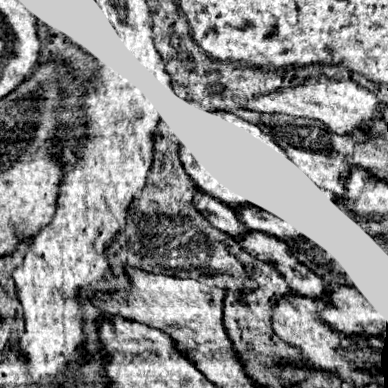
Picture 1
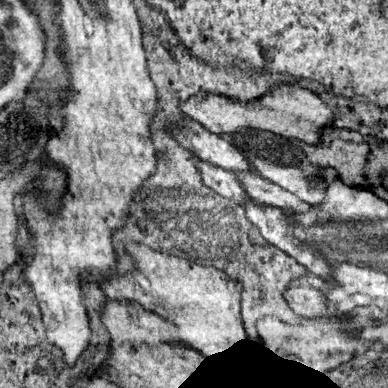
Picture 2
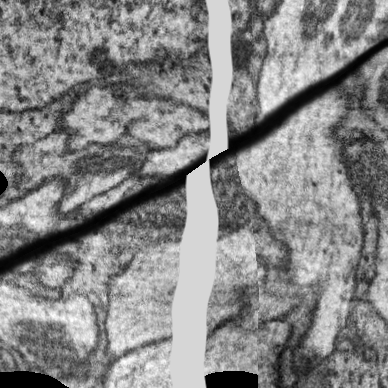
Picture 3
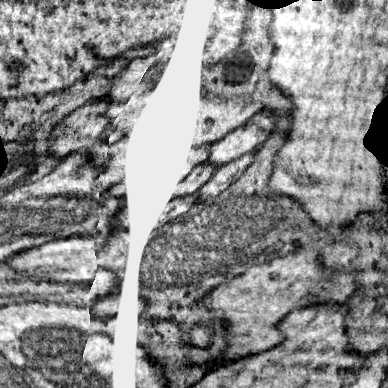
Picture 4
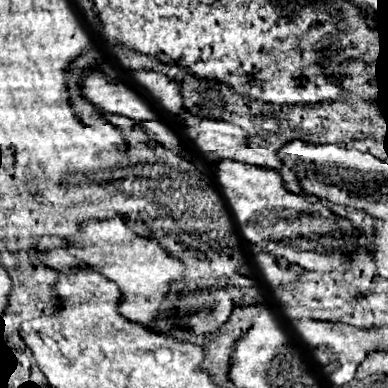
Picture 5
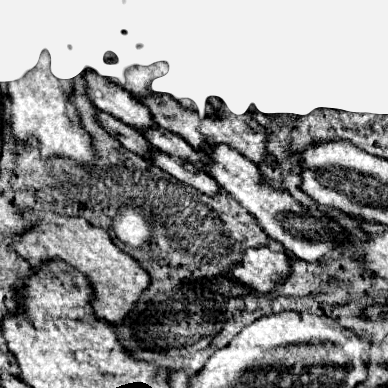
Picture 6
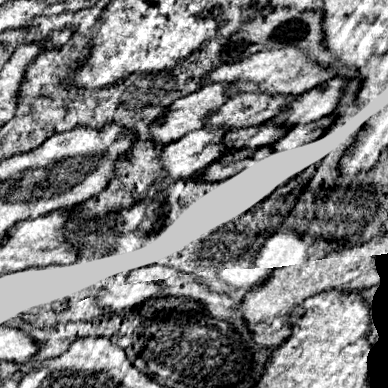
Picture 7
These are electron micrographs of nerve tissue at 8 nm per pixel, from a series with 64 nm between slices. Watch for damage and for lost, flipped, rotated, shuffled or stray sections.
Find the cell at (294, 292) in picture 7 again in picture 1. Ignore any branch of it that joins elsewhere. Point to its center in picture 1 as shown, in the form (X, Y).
(187, 309)

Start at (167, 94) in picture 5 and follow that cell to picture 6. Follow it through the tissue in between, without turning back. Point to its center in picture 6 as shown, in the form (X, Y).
(144, 73)

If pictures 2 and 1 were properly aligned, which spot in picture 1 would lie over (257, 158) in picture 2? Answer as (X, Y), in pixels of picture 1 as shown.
(273, 136)

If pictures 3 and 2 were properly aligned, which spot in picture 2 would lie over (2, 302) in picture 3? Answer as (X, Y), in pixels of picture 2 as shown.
(347, 326)

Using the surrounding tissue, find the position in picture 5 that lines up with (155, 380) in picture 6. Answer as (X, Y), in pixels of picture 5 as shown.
(170, 371)

